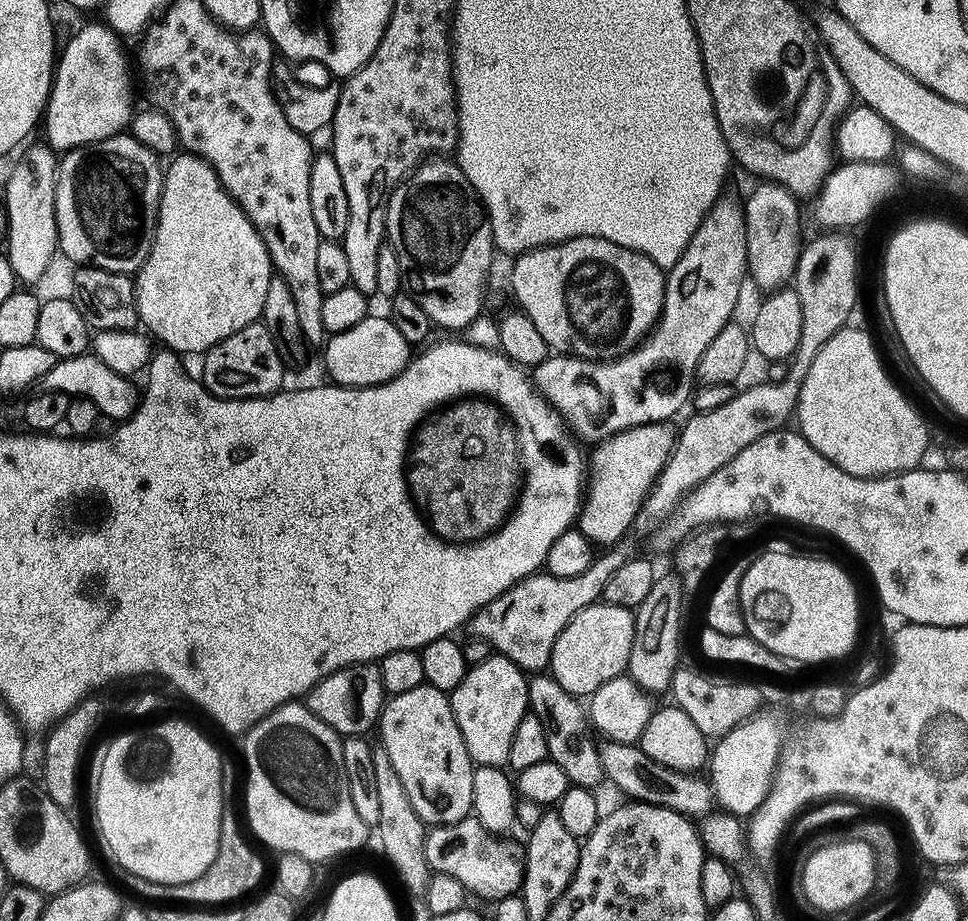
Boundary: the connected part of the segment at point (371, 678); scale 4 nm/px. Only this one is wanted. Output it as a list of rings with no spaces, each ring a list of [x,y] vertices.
[[[379,663],[351,664],[348,668],[324,676],[308,691],[306,703],[314,715],[322,718],[322,722],[340,733],[341,737],[368,734],[371,728],[373,731],[377,727],[386,703]]]

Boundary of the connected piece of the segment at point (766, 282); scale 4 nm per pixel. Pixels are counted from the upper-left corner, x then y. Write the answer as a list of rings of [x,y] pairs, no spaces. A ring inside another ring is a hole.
[[[757,183],[757,188],[743,201],[746,222],[748,276],[764,290],[779,290],[793,279],[802,249],[800,240],[801,201],[781,184]]]

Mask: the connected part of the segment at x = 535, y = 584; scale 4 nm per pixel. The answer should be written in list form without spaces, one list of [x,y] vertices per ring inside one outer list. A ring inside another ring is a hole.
[[[541,570],[525,580],[518,581],[513,588],[505,590],[501,596],[491,600],[486,607],[479,608],[468,621],[467,631],[472,631],[471,635],[475,639],[487,642],[499,655],[510,658],[519,668],[523,668],[525,673],[539,673],[551,665],[554,642],[560,631],[570,622],[570,618],[574,618],[574,614],[578,614],[578,610],[582,610],[589,604],[588,579],[587,575],[559,577]]]

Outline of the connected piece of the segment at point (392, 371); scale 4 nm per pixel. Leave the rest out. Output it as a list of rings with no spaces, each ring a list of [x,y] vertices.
[[[370,314],[358,326],[350,330],[333,332],[323,345],[323,367],[333,376],[337,385],[346,388],[369,388],[375,384],[384,384],[408,365],[410,345],[395,328],[391,319]]]

